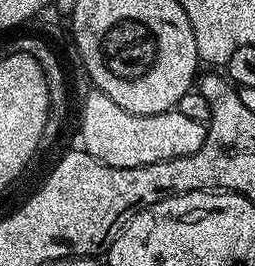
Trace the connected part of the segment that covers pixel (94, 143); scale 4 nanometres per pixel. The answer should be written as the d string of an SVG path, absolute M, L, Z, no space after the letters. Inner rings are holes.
M92 89L80 111L80 139L83 150L111 167L150 165L198 153L202 149L207 126L190 117L182 117L175 109L157 115L135 115L122 105L114 105L106 93Z

